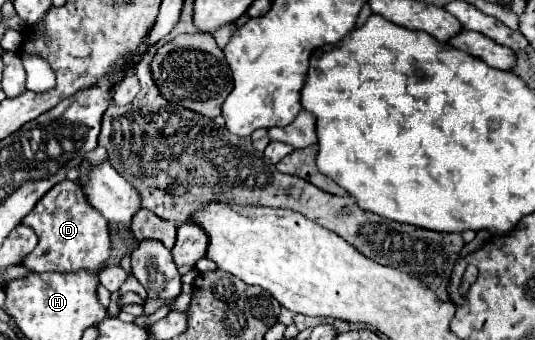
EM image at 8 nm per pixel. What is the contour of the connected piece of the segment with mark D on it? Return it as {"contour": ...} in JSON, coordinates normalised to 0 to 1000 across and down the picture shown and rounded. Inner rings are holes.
{"contour":[[[120,529],[67,600],[67,612],[45,635],[41,659],[56,665],[71,694],[71,724],[41,771],[56,800],[146,800],[172,794],[187,800],[206,753],[202,653],[157,576],[146,535]]]}

